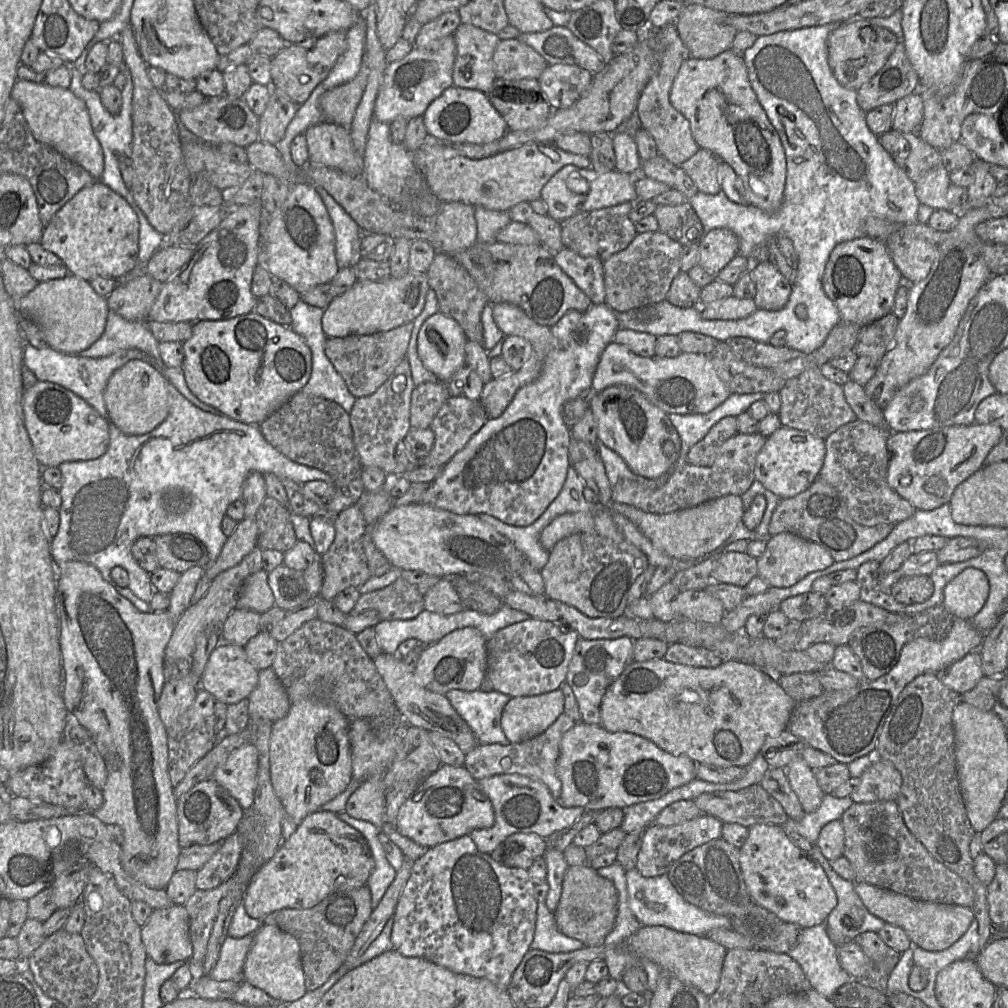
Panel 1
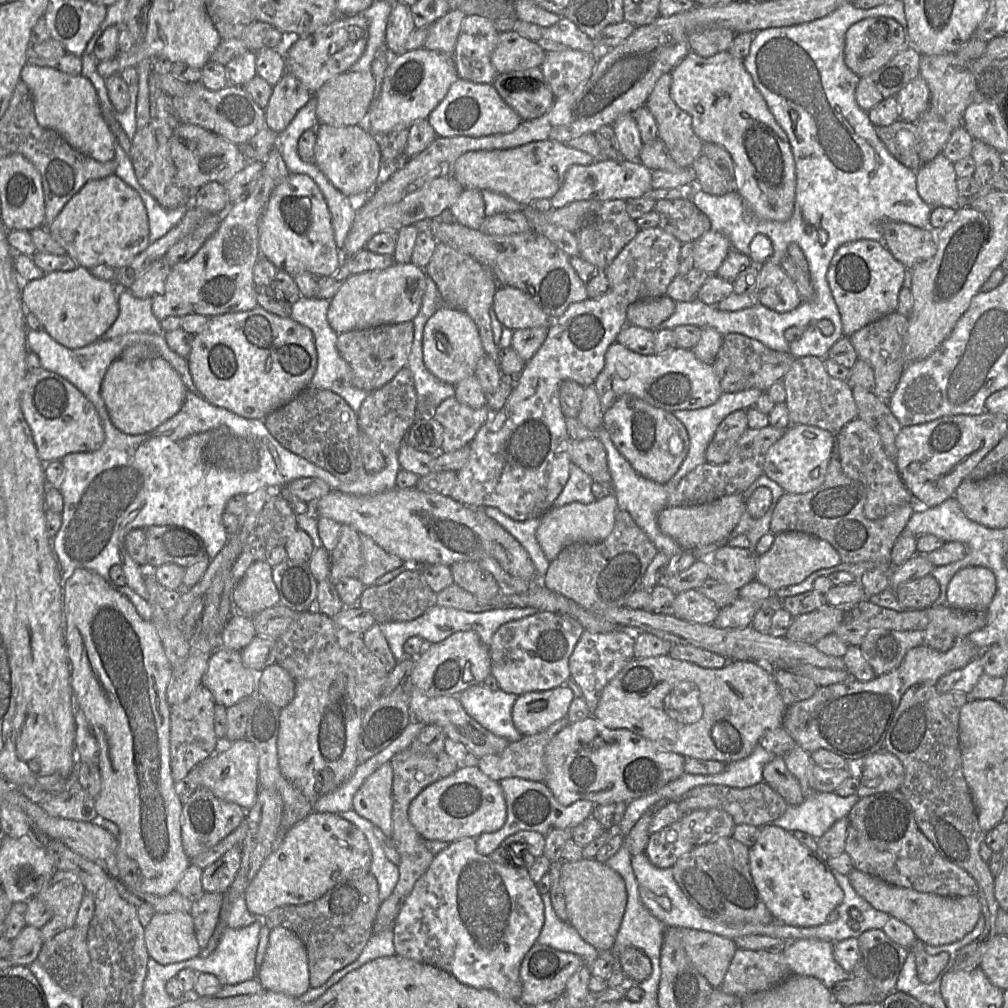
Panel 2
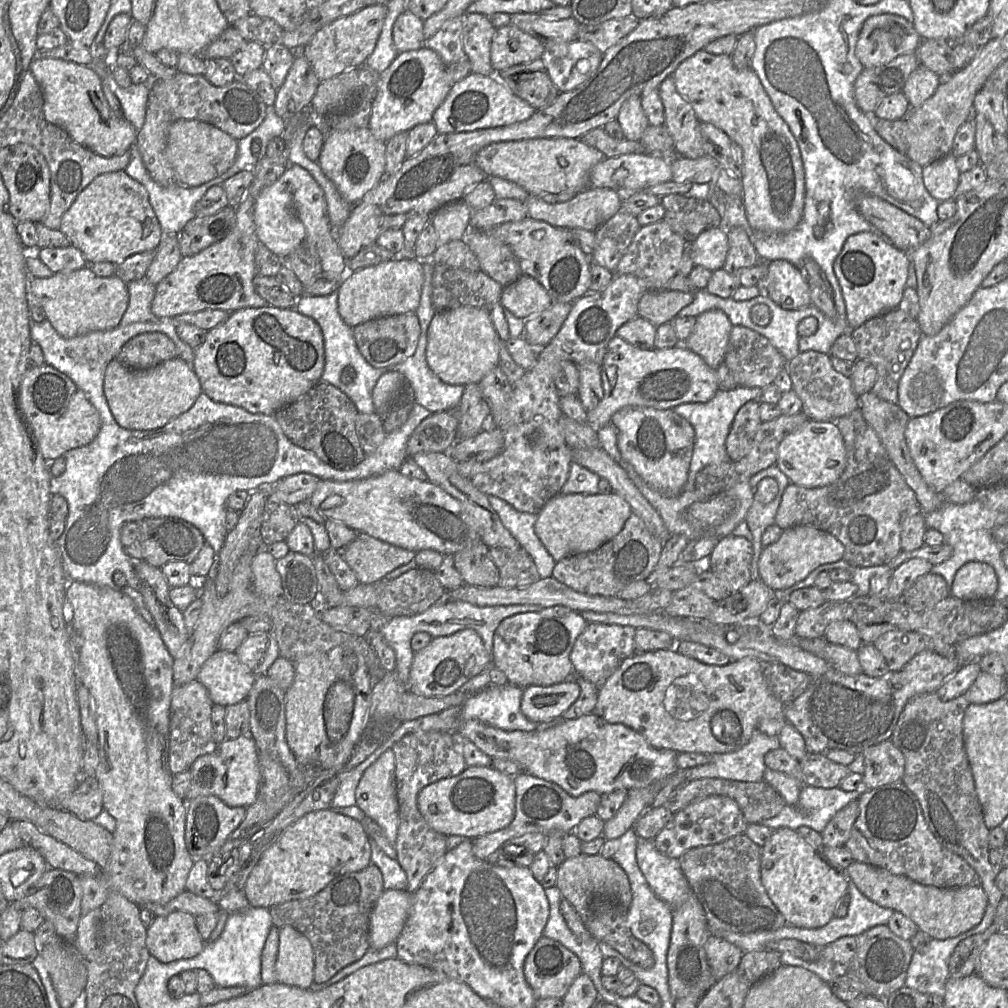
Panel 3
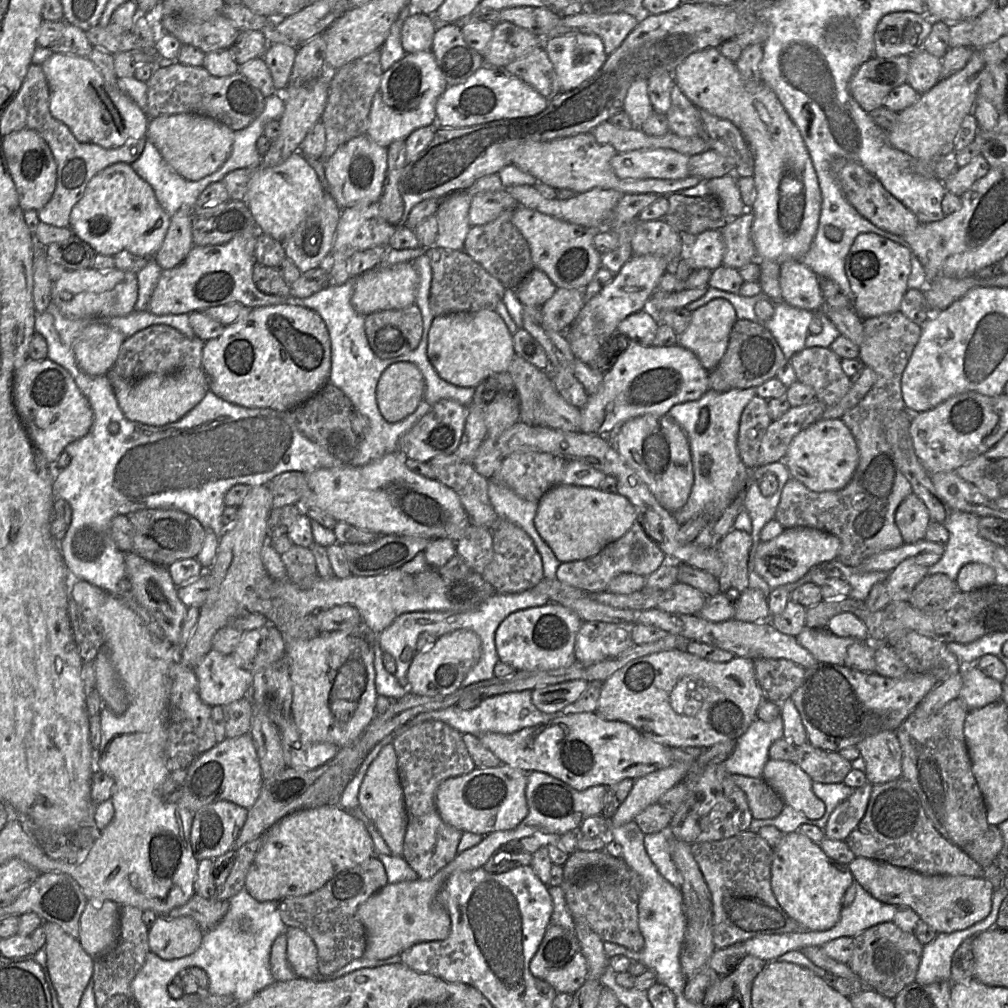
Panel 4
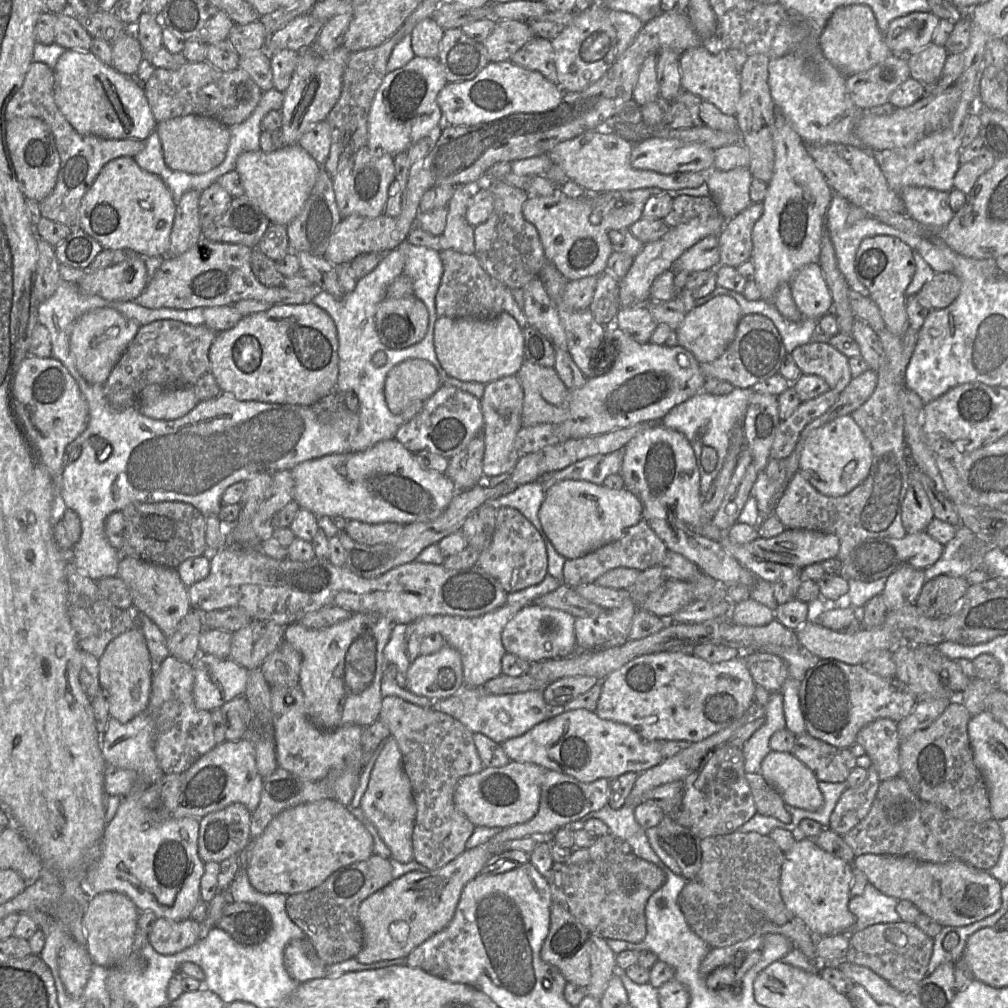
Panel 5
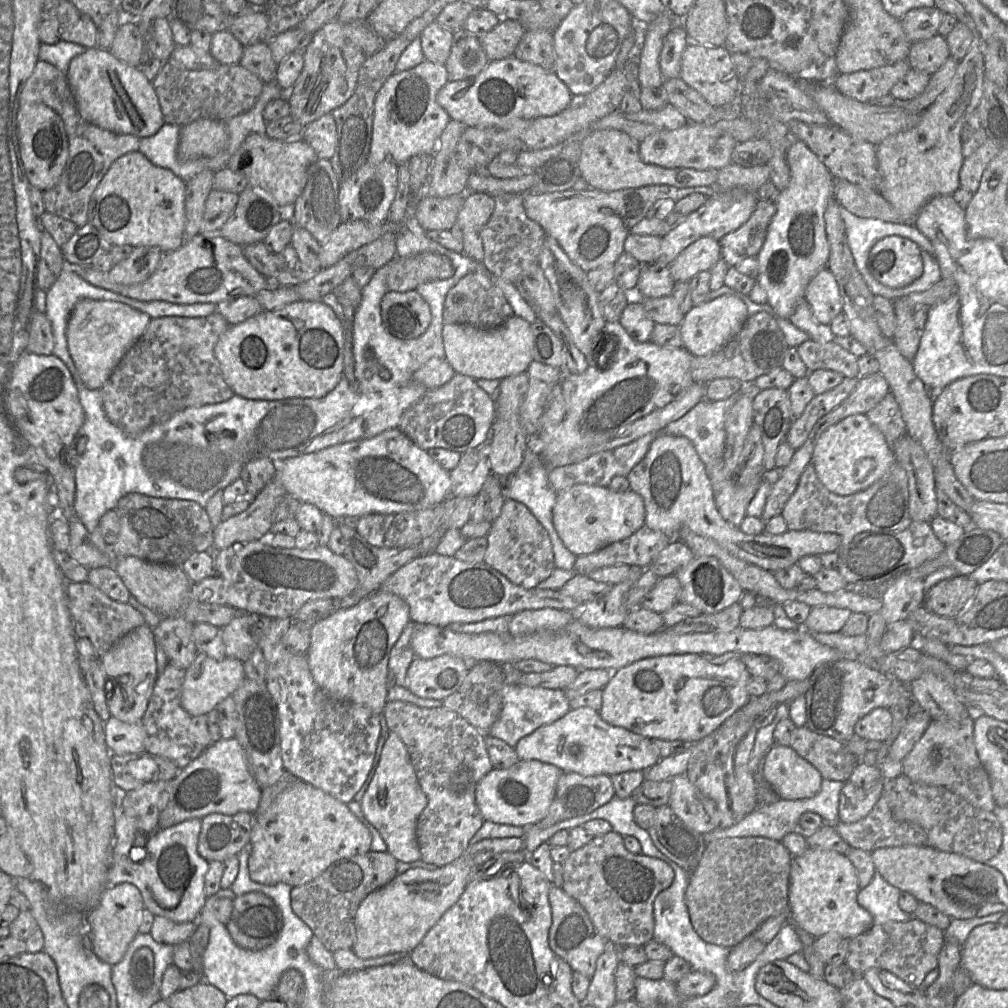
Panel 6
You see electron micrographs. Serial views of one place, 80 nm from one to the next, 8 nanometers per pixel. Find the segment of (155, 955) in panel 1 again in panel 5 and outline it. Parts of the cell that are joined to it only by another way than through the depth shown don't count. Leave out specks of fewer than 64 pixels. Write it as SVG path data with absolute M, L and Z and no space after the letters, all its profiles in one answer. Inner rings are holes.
M157 918L148 934L148 941L157 953L173 955L194 945L199 932L200 924L194 919L173 921Z

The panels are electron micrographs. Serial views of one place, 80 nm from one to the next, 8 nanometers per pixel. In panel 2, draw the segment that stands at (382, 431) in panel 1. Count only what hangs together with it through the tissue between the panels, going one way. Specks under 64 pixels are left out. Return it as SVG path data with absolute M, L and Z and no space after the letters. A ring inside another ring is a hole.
M405 365L396 376L381 388L374 390L363 401L357 412L358 425L376 445L383 457L398 453L410 427L416 421L417 392L413 375Z

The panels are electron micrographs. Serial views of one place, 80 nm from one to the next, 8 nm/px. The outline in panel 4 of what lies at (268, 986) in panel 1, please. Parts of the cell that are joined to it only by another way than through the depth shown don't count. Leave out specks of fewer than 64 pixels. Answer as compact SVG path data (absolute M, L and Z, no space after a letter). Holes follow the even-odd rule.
M288 927L287 960L298 978L313 979L318 975L317 948L310 936L296 927Z

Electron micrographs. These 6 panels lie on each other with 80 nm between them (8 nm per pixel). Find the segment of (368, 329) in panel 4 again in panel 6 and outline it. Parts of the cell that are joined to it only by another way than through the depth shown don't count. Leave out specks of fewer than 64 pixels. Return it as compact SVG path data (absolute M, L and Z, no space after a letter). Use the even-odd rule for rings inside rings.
M415 290L388 291L380 302L380 314L385 330L402 340L417 338L430 323L429 306Z

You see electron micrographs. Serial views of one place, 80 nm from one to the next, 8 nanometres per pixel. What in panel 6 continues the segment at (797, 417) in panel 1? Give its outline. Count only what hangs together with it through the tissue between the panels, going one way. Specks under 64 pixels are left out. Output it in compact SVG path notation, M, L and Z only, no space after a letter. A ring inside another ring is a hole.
M809 339L797 346L798 354L809 372L833 370L845 378L859 378L858 356L834 342L820 343Z

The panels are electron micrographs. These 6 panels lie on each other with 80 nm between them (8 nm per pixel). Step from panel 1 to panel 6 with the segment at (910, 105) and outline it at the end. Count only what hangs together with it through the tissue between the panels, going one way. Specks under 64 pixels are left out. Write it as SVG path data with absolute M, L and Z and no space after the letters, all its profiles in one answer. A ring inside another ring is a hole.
M939 34L912 43L907 58L910 68L933 75L950 57L946 37Z

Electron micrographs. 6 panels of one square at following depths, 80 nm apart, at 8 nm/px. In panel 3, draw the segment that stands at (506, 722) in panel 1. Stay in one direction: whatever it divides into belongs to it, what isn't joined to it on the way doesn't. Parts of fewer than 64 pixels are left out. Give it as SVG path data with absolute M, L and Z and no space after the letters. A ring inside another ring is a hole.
M574 679L551 686L532 685L524 688L520 709L523 715L537 724L562 719L562 714L580 694Z

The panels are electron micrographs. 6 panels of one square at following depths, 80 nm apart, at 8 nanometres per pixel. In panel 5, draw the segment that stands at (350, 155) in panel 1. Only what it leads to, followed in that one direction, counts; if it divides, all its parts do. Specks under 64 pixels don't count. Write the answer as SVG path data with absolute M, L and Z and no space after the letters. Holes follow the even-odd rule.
M368 146L360 149L350 164L332 177L335 200L342 218L350 215L375 218L384 214L388 188L394 179L394 173L392 155L376 153Z

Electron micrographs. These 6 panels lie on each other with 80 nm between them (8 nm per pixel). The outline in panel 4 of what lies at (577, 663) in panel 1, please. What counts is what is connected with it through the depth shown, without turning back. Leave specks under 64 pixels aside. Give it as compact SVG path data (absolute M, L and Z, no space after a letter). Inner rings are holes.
M584 621L575 640L576 661L593 664L623 653L633 645L634 626L631 623Z

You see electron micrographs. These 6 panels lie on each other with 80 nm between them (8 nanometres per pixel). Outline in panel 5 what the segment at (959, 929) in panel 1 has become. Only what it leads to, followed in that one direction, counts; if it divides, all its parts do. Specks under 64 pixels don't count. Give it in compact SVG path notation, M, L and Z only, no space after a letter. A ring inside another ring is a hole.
M867 853L855 857L852 866L861 870L868 883L880 892L898 900L909 900L921 913L942 927L965 926L982 920L1002 905L1001 883L989 871L977 869L958 859L929 863L905 856Z

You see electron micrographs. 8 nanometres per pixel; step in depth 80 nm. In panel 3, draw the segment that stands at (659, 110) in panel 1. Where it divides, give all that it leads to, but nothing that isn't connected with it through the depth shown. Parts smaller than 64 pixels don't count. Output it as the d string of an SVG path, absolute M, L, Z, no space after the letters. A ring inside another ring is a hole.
M673 77L658 87L664 107L664 123L679 157L696 159L704 155L699 120L690 104L677 92Z

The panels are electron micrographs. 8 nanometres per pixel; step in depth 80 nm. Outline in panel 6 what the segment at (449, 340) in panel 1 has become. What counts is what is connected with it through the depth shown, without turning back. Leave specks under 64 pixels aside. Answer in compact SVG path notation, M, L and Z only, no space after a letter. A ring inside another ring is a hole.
M513 315L493 329L463 324L444 324L442 328L444 359L455 373L475 380L502 380L525 372L532 359L531 324Z

